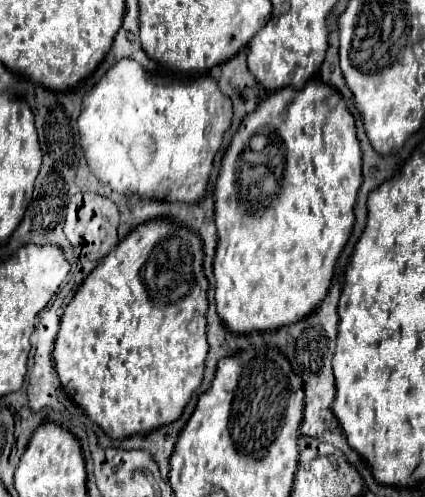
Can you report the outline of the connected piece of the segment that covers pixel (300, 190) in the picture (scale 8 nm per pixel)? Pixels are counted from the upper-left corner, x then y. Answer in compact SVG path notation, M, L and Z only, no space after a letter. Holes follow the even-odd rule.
M311 79L299 91L291 87L277 89L269 93L257 105L257 109L241 121L229 149L223 155L215 183L215 225L219 235L215 255L215 301L217 315L229 331L251 333L293 325L309 315L309 311L313 311L321 299L325 299L335 261L353 229L353 205L359 185L361 147L355 133L355 119L343 103L341 95L331 85ZM243 163L263 163L263 173L271 173L271 181L277 185L275 199L265 199L267 181L263 181L263 187L261 181L255 181L253 187L241 185L239 167Z

